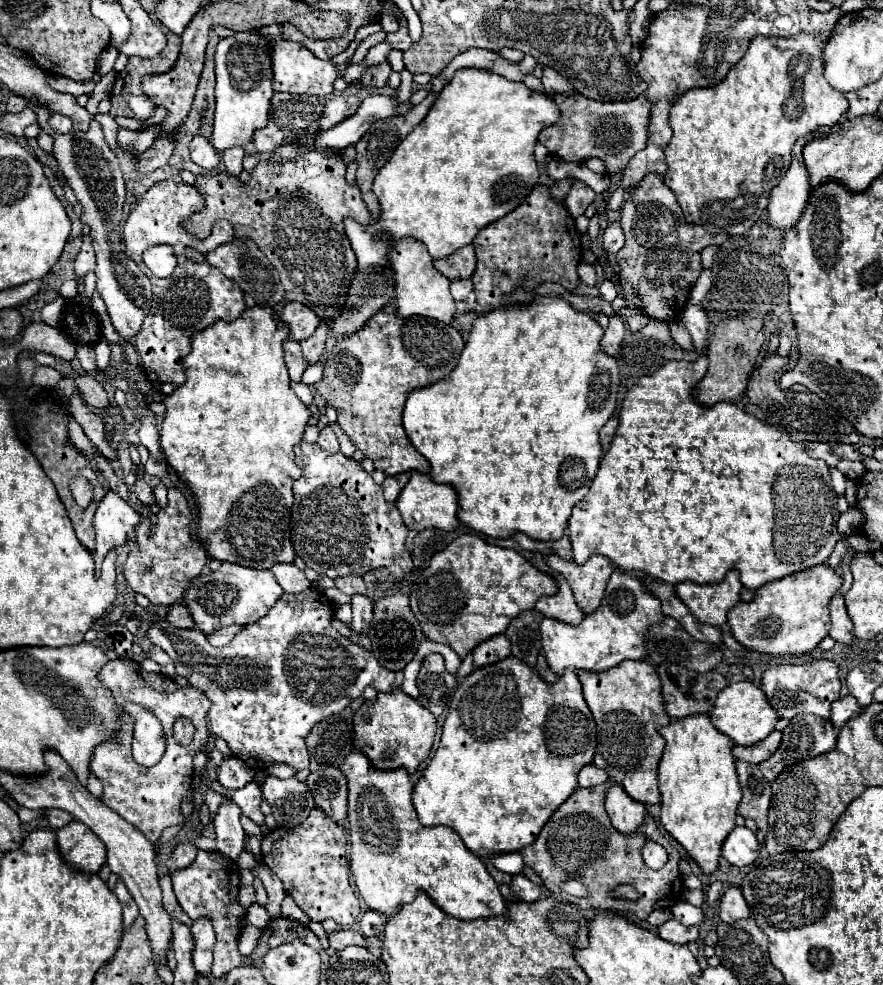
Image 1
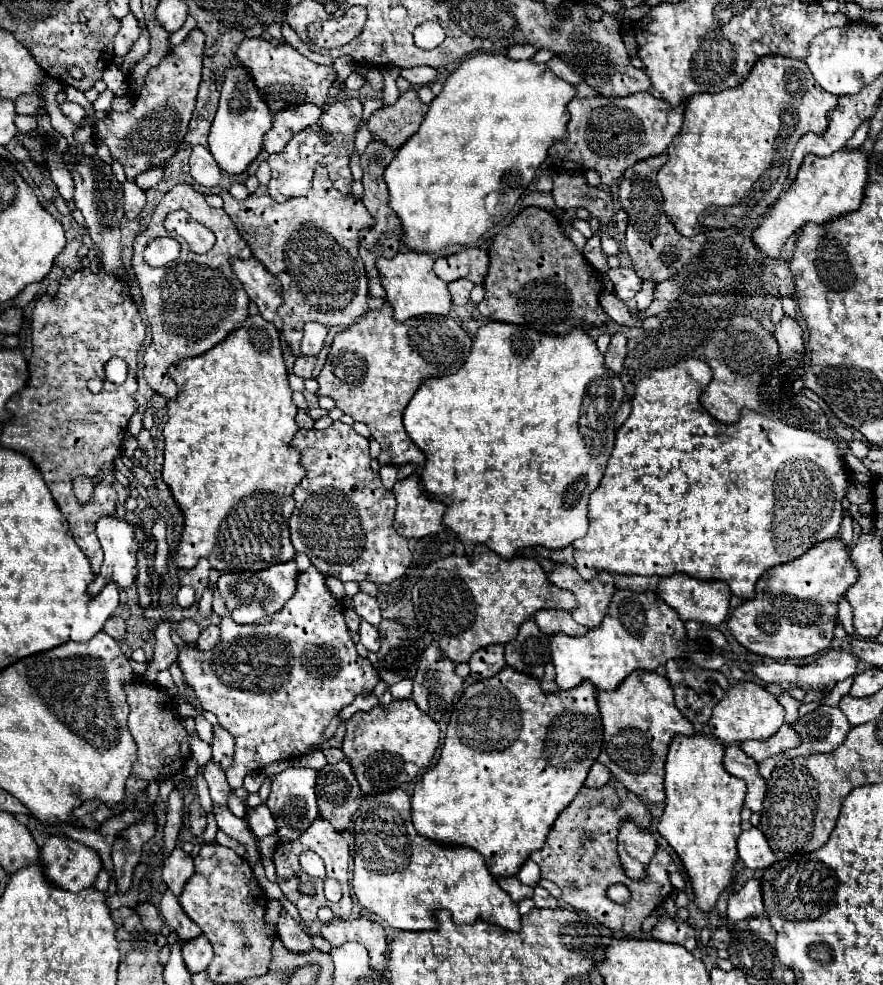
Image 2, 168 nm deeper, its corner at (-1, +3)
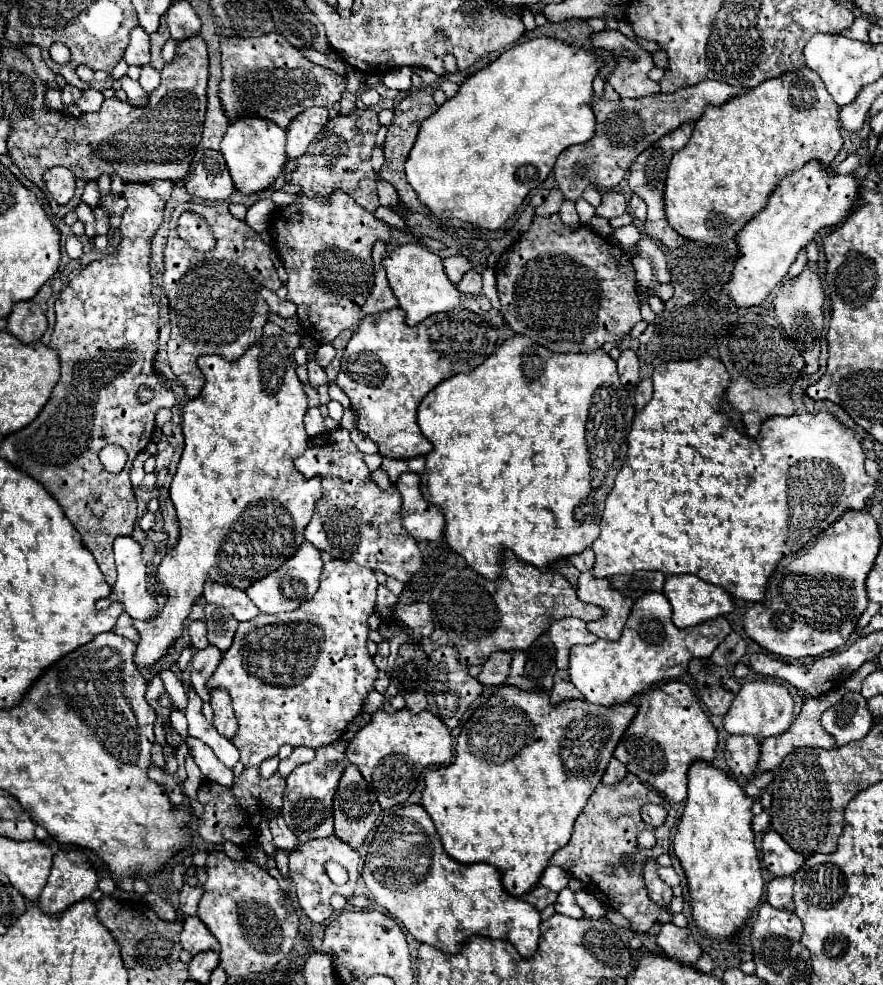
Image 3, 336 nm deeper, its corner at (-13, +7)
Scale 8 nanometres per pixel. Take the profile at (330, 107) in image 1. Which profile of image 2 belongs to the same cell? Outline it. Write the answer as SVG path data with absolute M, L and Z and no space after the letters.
M337 97L335 101L325 105L321 119L313 127L297 133L281 153L269 155L267 159L271 167L271 181L267 185L269 195L275 201L285 201L289 197L305 195L311 189L315 163L323 163L327 167L335 189L339 189L341 193L349 193L353 181L349 171L349 157L355 151L353 139L361 123L361 113L363 113L363 105L357 97Z

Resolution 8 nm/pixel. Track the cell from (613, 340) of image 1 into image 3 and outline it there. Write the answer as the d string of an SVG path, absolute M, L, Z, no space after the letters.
M631 349L621 351L621 357L617 359L617 371L619 371L621 385L627 391L637 385L637 381L639 381L639 359Z

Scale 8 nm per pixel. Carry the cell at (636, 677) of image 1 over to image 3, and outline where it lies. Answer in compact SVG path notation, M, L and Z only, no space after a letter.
M669 681L641 695L639 711L621 737L615 757L627 765L629 773L655 787L667 801L683 801L687 795L687 771L693 761L713 763L717 731L701 709L699 699L689 685Z

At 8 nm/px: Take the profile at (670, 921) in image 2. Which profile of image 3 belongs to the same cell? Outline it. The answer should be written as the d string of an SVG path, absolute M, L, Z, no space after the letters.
M673 923L661 925L661 931L657 935L657 945L669 959L681 965L695 965L695 961L701 957L701 949L693 941L691 931L687 927L679 929Z

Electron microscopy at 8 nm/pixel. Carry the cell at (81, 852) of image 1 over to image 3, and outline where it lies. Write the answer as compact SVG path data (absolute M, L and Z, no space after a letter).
M57 851L49 881L37 901L47 915L59 915L73 903L87 899L97 889L97 873L83 851Z

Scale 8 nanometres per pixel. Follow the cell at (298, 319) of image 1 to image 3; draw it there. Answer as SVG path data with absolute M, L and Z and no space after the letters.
M323 343L323 345L319 345L319 349L317 349L317 363L321 365L321 367L327 367L331 361L333 361L333 357L335 357L335 347L333 345L329 345L329 343Z

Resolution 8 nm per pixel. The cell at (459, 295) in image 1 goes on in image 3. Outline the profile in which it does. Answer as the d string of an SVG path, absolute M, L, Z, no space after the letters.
M469 269L469 271L463 275L463 279L461 279L461 283L457 285L457 289L459 289L461 293L465 293L465 295L477 295L477 293L481 293L481 275L479 275L475 269Z

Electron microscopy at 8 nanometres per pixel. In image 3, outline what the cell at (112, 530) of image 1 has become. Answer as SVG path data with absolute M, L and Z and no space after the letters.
M117 537L115 545L113 545L113 551L115 551L115 563L117 563L117 583L111 589L109 597L97 601L97 607L107 609L111 603L119 601L119 603L123 603L125 613L129 613L129 617L139 619L139 621L153 619L155 613L157 613L157 603L147 591L147 571L145 571L147 565L143 561L143 547L137 545L133 541L133 537Z

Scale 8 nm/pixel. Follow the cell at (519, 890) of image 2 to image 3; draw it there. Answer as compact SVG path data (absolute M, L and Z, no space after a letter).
M539 885L539 887L535 887L533 891L529 891L527 895L523 895L523 899L529 901L535 909L543 911L547 905L553 905L553 903L555 903L557 893L551 891L551 889L547 889L547 887L541 887L541 885Z

